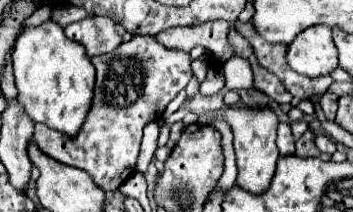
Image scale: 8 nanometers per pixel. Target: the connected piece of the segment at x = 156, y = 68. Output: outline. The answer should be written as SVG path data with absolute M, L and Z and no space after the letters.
M134 35L112 53L92 57L92 63L96 67L94 97L78 135L70 137L34 123L32 139L48 157L86 171L102 191L114 191L134 173L144 125L160 119L168 103L192 79L190 55L162 47L154 37Z

